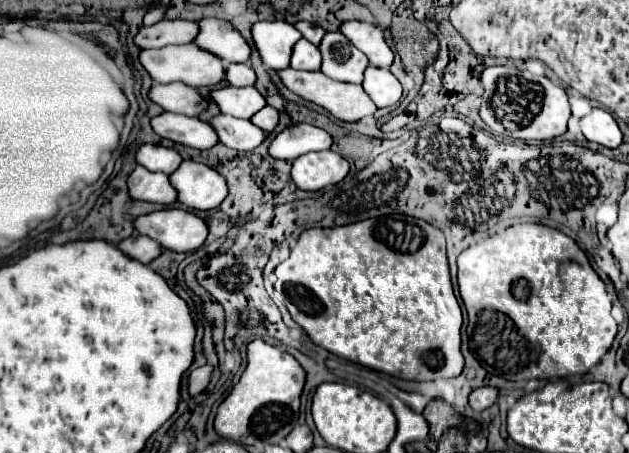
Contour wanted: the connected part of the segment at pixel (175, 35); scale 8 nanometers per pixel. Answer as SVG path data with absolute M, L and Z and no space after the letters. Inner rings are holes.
M164 19L152 27L142 27L134 37L134 43L142 49L158 49L166 45L188 45L198 35L198 23L194 21L170 21Z

